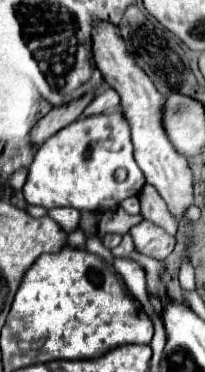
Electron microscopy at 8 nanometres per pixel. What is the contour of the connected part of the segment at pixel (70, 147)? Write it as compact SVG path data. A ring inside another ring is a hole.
M107 113L77 119L49 137L49 141L35 153L23 195L29 205L41 205L45 209L73 207L77 211L93 213L113 209L123 199L139 195L143 185L143 171L133 159L129 123L123 113ZM119 167L125 167L129 173L123 183L113 179L113 173Z

